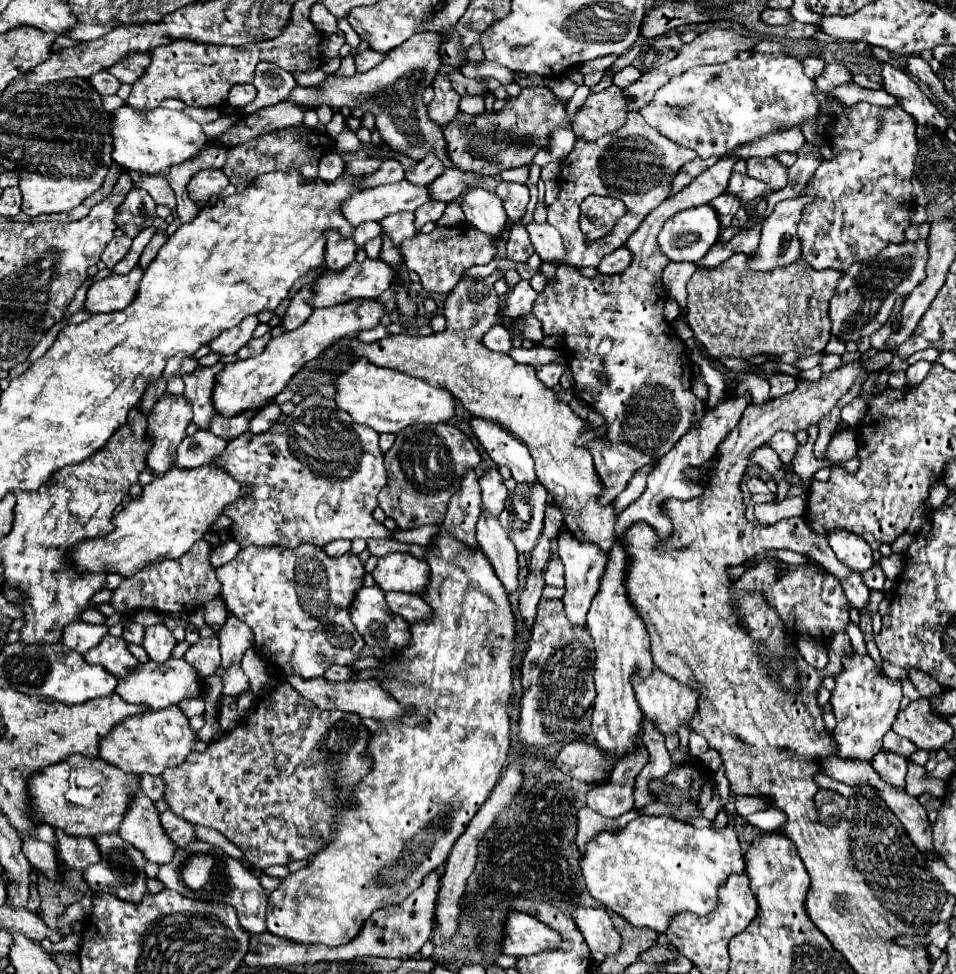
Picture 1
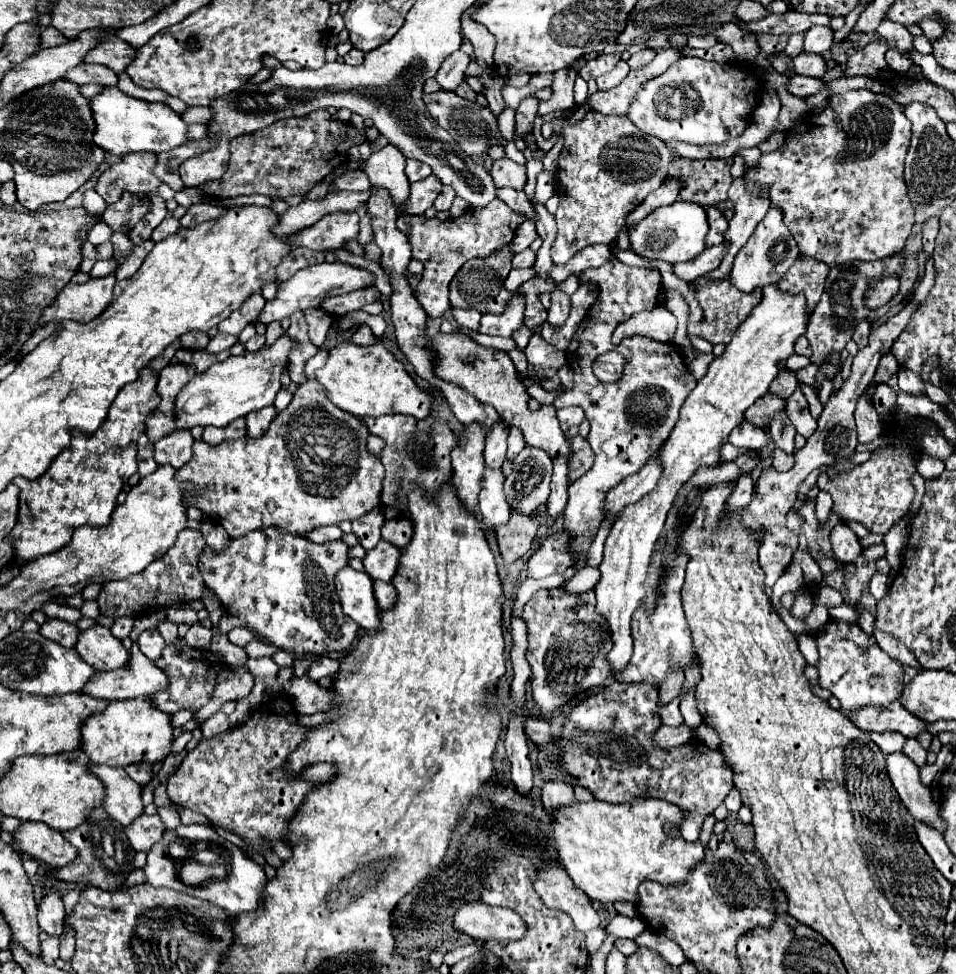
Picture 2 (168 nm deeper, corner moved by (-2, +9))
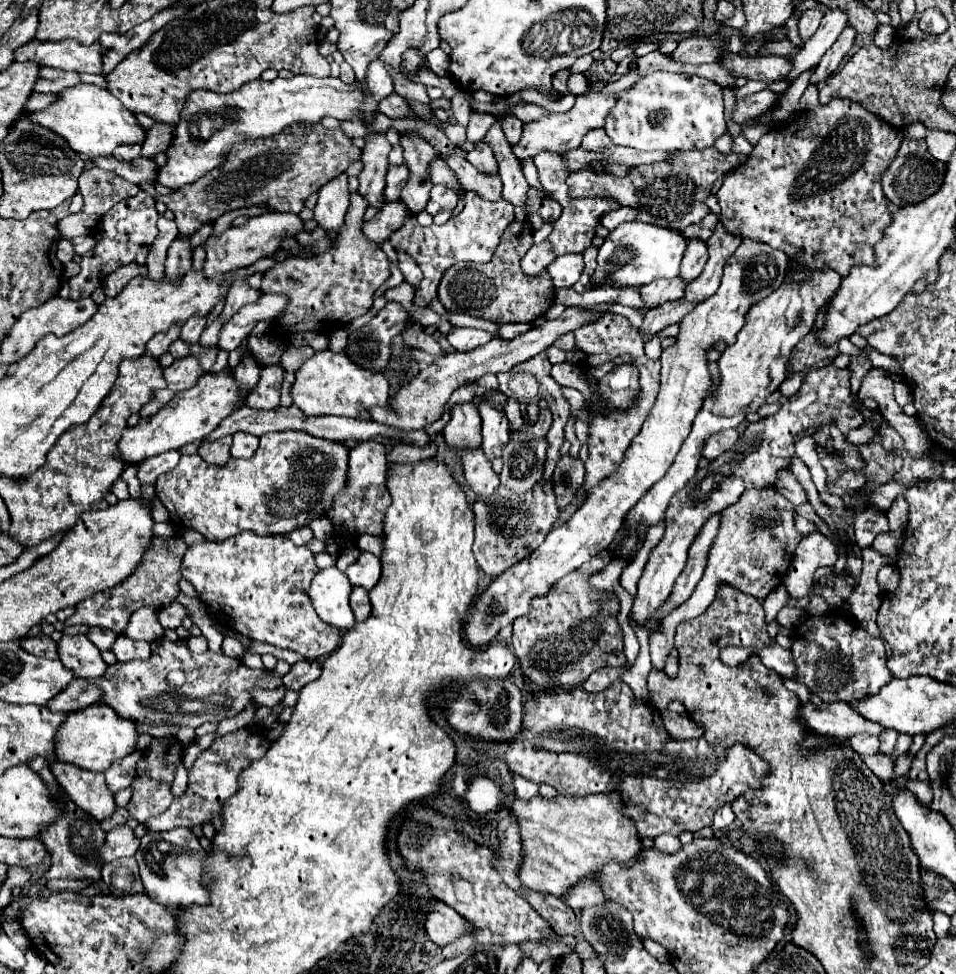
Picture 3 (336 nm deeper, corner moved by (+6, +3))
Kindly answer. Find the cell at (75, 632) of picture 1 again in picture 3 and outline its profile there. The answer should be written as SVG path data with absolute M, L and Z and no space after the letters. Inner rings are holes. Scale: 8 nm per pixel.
M36 635L36 637L24 637L22 641L20 641L20 645L26 649L26 651L30 651L30 653L34 653L36 657L46 657L46 659L58 659L58 643L52 639L52 637L48 637L48 635Z

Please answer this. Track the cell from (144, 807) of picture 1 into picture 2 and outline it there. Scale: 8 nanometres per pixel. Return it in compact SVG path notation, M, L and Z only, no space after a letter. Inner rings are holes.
M90 765L90 769L94 775L98 775L98 779L102 779L106 787L106 799L102 799L102 807L114 821L126 827L138 815L142 815L142 787L132 781L122 767Z

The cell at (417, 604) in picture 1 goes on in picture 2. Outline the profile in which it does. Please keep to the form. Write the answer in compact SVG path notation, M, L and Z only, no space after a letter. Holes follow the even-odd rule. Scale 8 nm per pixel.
M374 581L374 599L378 603L378 609L386 611L396 601L394 587L390 583L386 583L386 581Z

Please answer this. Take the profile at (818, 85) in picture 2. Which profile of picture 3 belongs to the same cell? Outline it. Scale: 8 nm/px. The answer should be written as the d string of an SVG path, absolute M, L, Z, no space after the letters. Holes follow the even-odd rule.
M764 89L758 91L746 99L736 99L736 111L734 111L734 121L744 123L756 115L762 115L766 109L770 109L778 101L778 93Z

